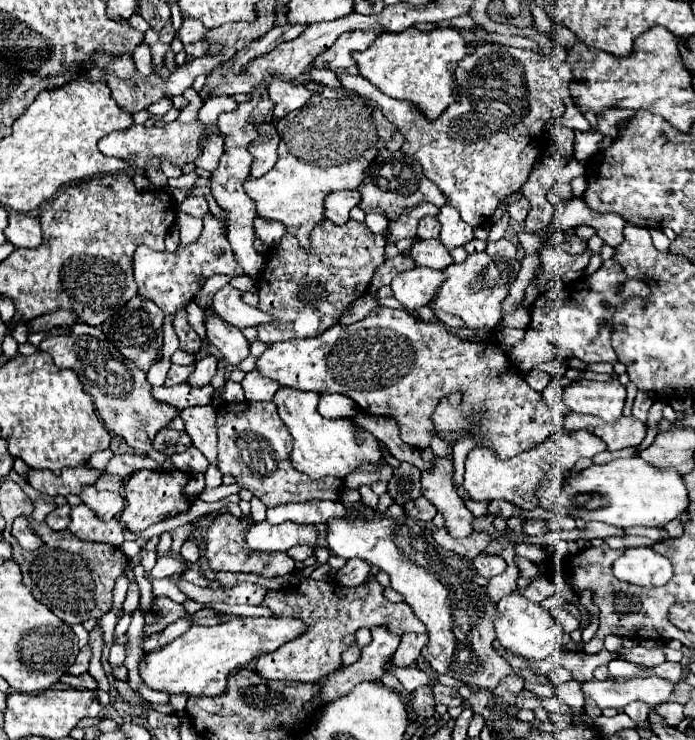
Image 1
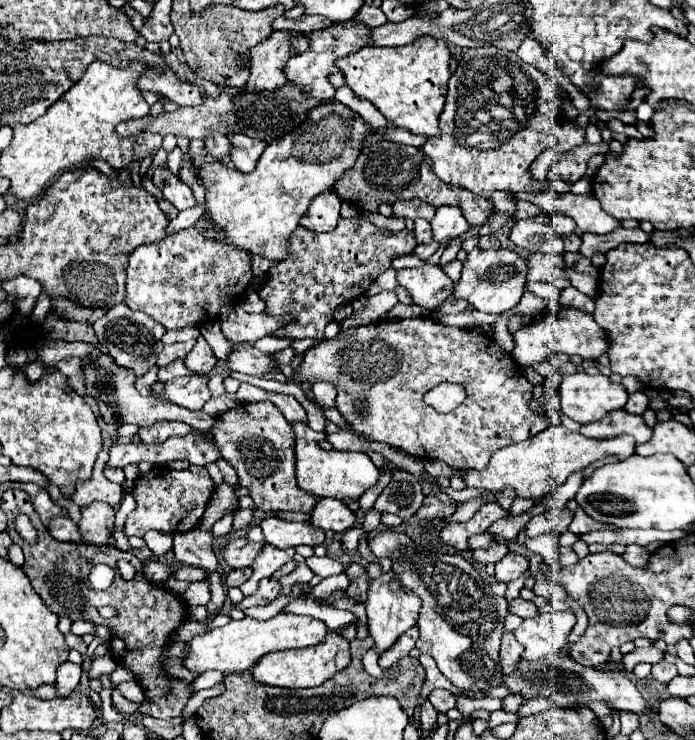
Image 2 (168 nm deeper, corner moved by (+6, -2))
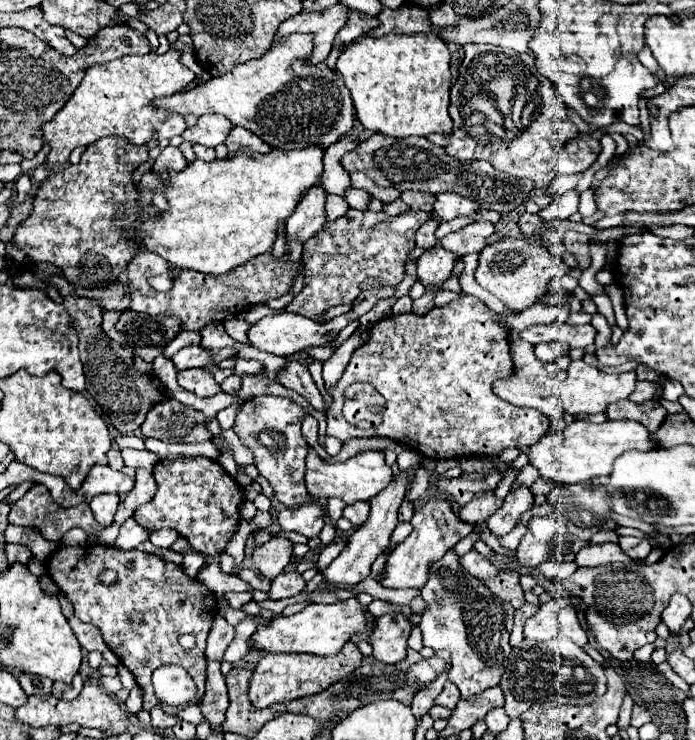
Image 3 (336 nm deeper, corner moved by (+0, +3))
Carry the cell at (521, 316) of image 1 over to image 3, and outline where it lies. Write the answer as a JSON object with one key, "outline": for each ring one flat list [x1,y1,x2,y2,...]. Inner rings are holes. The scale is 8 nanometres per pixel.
{"outline":[[441,244,433,246,417,260,417,276,419,282,425,286,425,294,413,302,415,314,427,314,431,308,435,308,435,288,439,288,451,276,455,260,457,256,445,250]]}

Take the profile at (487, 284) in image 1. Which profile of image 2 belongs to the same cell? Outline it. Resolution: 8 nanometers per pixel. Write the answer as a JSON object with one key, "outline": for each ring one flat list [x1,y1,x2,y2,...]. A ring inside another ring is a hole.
{"outline":[[473,249,463,265,459,283,455,283,453,295,457,299,467,299,477,311,483,313,505,313,523,297,525,277,527,277,527,259,511,249]]}

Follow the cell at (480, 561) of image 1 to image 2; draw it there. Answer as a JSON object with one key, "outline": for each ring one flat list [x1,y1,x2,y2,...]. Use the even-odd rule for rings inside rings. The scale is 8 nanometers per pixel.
{"outline":[[493,539,489,547,483,547,483,549,473,551,473,557,475,557,477,563,489,565,489,563,497,563,497,561,501,561,501,557,505,557,507,551,509,551,509,549,507,549,505,543,499,543,497,539]]}

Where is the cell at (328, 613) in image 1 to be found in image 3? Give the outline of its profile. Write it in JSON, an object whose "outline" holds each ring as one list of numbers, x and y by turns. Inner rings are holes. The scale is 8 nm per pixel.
{"outline":[[347,642,335,656,317,656,307,653,267,653,257,664,251,686,249,686,249,700,255,704,255,708,267,708,275,702,285,702,301,696,311,696,327,686,331,686,335,680,341,680,343,676,351,674,361,664,363,654,353,642]]}

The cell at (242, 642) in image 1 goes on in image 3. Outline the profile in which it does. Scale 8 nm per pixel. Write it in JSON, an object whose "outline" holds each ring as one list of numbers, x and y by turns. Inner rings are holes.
{"outline":[[349,598,337,604,311,604,303,612,293,616,277,616,271,620,271,624,259,626,251,636,251,648,257,652,309,652,331,656,339,652,353,634,363,632,365,628,367,622,357,598]]}

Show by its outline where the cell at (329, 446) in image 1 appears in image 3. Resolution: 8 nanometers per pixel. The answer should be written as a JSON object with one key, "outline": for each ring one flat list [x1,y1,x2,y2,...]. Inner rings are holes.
{"outline":[[309,448,309,454,307,454,307,470,305,470,305,486,307,486,307,492,311,494,313,500,327,500,327,498,339,498,343,500,345,504,353,504,353,502,359,502,359,500,371,500,371,496,375,496,375,492,381,492,389,482,391,482,391,468,385,464,385,454,383,452,361,452,345,462,327,462,323,460,317,452,311,452]]}

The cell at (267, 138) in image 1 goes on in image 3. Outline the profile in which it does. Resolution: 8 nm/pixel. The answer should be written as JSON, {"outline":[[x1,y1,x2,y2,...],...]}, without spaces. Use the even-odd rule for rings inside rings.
{"outline":[[233,126,233,130,229,132,227,140,225,140,225,146,229,148,229,152,237,152,237,150,253,150,253,152,269,152,271,146,265,144,259,136,255,136,253,132,245,130,245,128,239,128,239,126]]}

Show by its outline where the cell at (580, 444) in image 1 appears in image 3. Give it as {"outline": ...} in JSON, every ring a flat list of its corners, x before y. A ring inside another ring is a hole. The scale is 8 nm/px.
{"outline":[[575,420,557,434,543,436,537,444,523,448,529,464,539,470,539,476,561,484,589,482,593,476,609,476,613,462,627,450,651,450,655,442,643,424,633,420,611,420,603,424,591,424,587,420]]}

